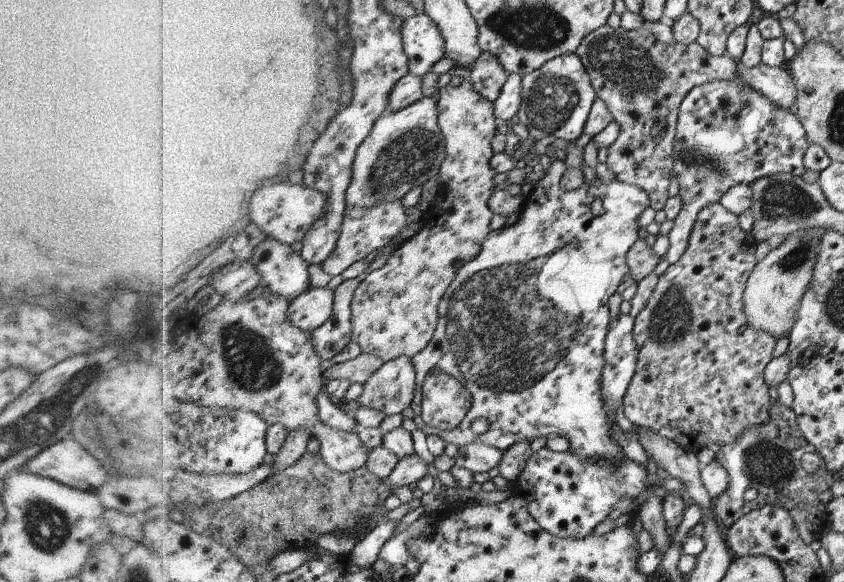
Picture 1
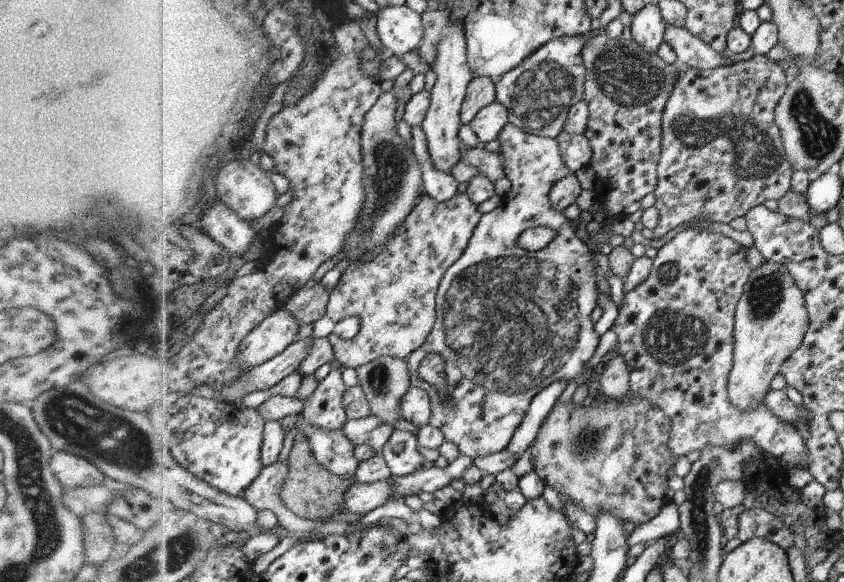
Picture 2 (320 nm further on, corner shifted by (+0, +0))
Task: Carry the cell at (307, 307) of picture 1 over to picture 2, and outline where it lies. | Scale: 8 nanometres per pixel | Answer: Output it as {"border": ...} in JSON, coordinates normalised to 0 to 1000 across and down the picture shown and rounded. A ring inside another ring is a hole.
{"border":[[[334,524],[332,534],[320,541],[289,582],[281,619],[299,632],[320,622],[353,584],[355,560],[353,548]]]}

